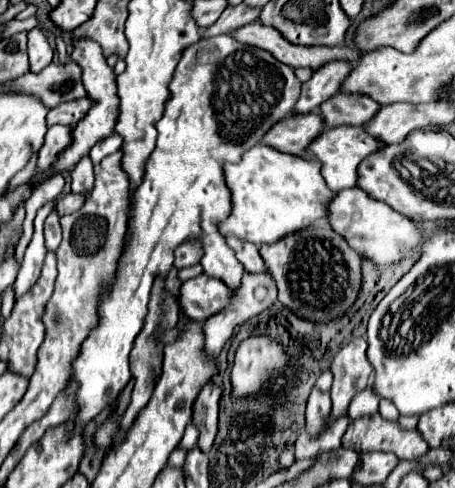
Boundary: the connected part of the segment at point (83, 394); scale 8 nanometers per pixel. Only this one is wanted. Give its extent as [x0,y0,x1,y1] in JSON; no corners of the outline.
[74,35,300,431]

